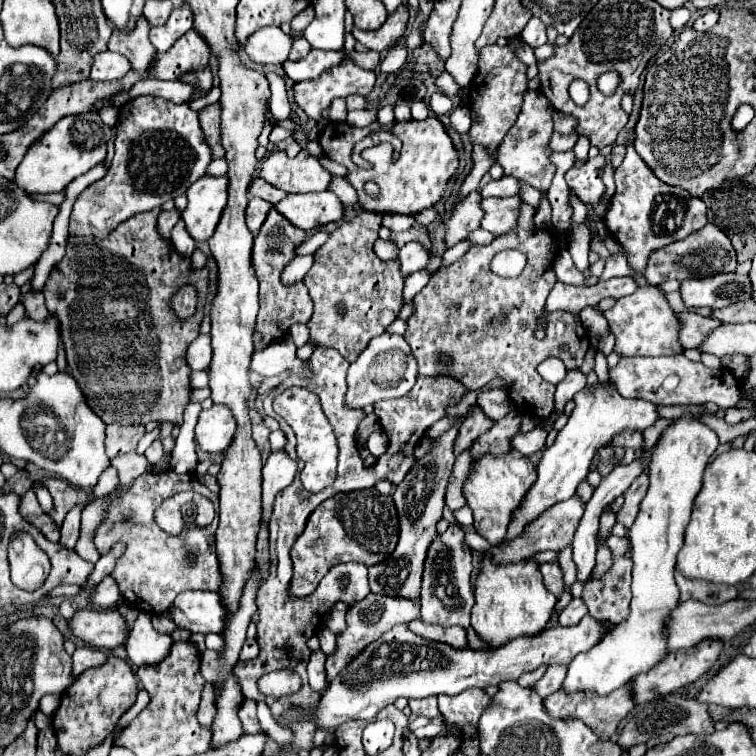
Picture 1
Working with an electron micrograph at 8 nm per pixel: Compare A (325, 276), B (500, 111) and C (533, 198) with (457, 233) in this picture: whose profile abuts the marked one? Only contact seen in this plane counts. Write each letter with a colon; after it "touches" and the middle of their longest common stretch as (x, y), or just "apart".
A: apart
B: touches (467, 195)
C: apart

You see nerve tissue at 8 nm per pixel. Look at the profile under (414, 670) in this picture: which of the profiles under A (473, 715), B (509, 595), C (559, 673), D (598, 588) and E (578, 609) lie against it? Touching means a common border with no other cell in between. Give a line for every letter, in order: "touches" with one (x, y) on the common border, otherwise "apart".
A: touches (460, 692)
B: touches (519, 636)
C: touches (559, 663)
D: touches (599, 619)
E: touches (572, 625)

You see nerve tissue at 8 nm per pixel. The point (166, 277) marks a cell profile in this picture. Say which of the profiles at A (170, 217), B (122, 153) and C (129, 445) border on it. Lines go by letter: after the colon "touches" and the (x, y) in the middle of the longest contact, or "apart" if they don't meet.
A: touches (157, 229)
B: touches (114, 228)
C: touches (126, 424)

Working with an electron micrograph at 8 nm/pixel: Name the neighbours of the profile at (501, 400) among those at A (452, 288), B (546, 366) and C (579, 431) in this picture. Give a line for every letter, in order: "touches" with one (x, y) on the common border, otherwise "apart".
A: touches (509, 397)
B: apart
C: apart

